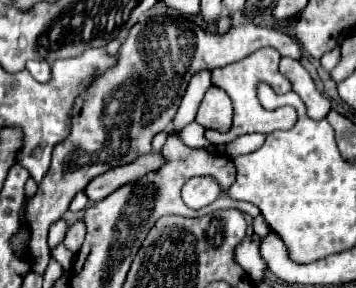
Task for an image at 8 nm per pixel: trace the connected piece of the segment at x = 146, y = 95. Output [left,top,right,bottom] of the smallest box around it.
[27,16,301,272]

